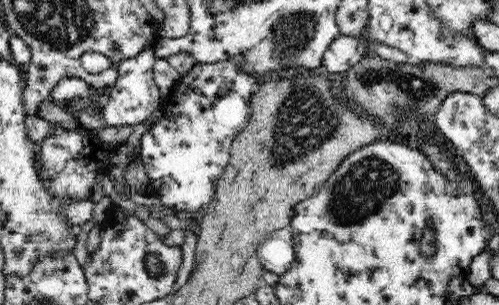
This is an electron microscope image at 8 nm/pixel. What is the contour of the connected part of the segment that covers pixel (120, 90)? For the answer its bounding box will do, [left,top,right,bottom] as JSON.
[102,43,164,128]

